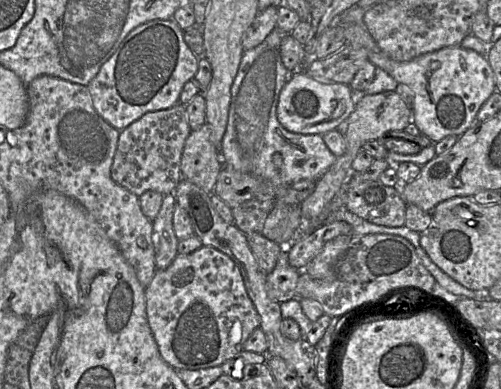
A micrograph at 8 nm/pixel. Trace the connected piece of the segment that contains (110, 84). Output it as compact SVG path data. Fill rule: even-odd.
M154 19L134 28L87 85L97 113L119 131L150 111L168 109L179 102L180 93L199 68L199 57L188 47L184 31L171 19Z

